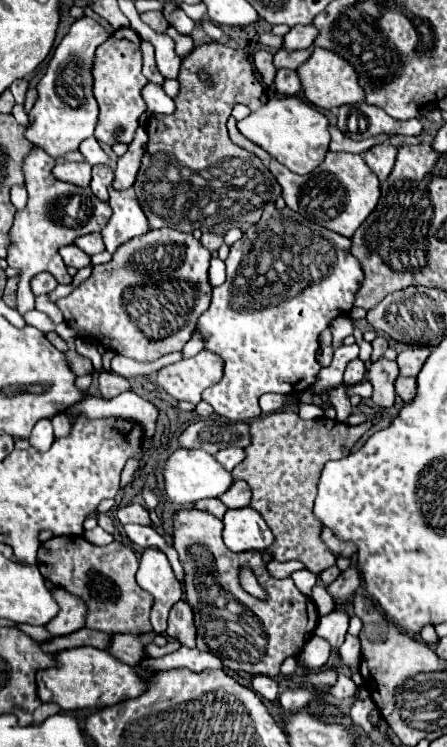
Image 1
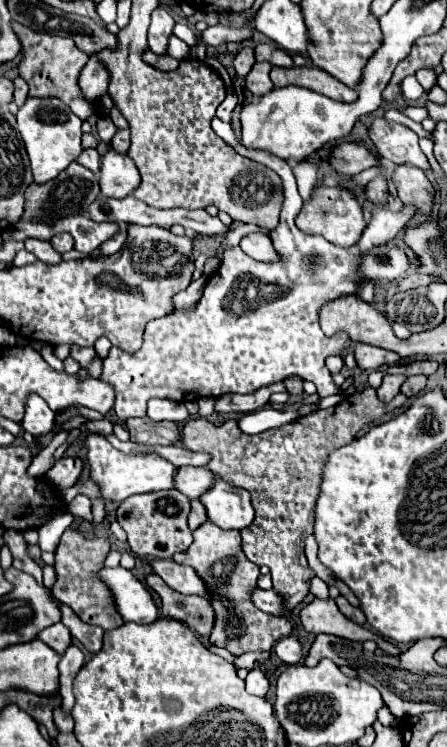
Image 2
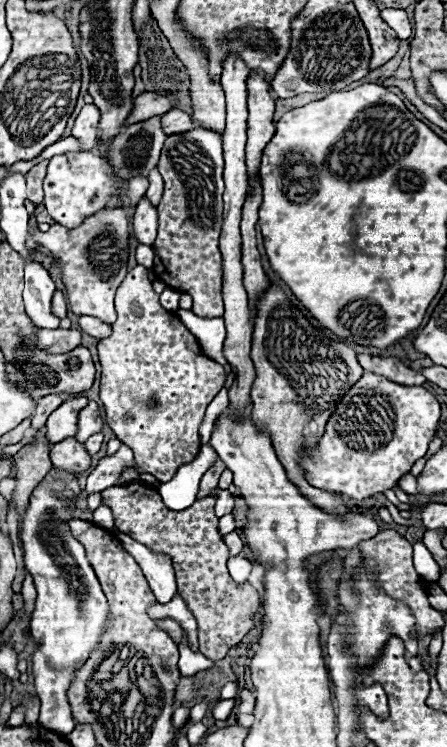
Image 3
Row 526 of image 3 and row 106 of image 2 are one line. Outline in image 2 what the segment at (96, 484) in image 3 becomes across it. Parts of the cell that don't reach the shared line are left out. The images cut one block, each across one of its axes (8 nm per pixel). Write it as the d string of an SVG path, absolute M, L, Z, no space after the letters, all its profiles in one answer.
M28 98L24 106L16 114L18 118L18 130L22 134L26 152L30 156L34 182L42 184L48 180L54 180L62 170L68 168L70 162L74 162L80 152L80 138L82 138L82 120L60 100L60 98Z

